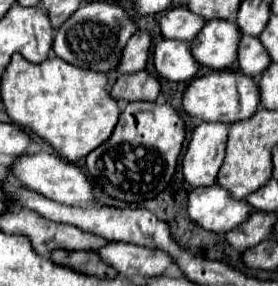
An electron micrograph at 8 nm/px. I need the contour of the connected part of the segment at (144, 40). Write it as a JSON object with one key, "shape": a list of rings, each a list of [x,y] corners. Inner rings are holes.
{"shape":[[[136,32],[126,48],[122,50],[122,58],[118,62],[118,66],[110,72],[114,76],[124,76],[124,74],[136,74],[140,70],[144,70],[148,56],[150,56],[150,34],[148,32]]]}

